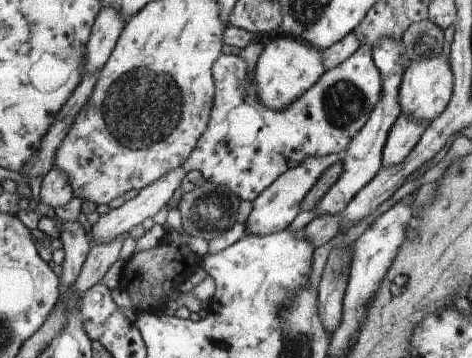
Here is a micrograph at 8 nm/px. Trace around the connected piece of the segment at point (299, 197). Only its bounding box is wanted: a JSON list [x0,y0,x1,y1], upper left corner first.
[243,152,346,236]

